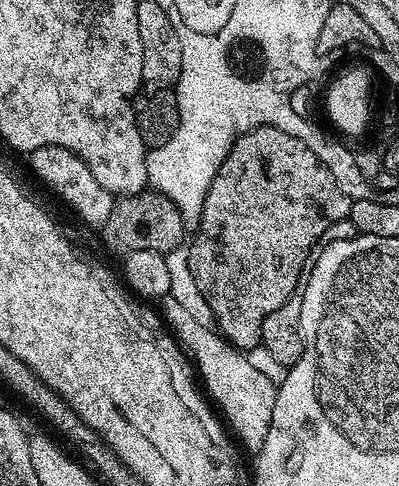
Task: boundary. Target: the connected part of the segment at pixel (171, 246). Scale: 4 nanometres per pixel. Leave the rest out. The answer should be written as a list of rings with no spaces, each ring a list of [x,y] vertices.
[[[151,188],[144,189],[141,194],[126,194],[117,197],[112,203],[110,220],[106,220],[102,228],[105,248],[113,250],[117,256],[130,252],[169,254],[185,241],[184,233],[186,233],[186,227],[174,200],[170,200],[165,194],[159,194]]]

